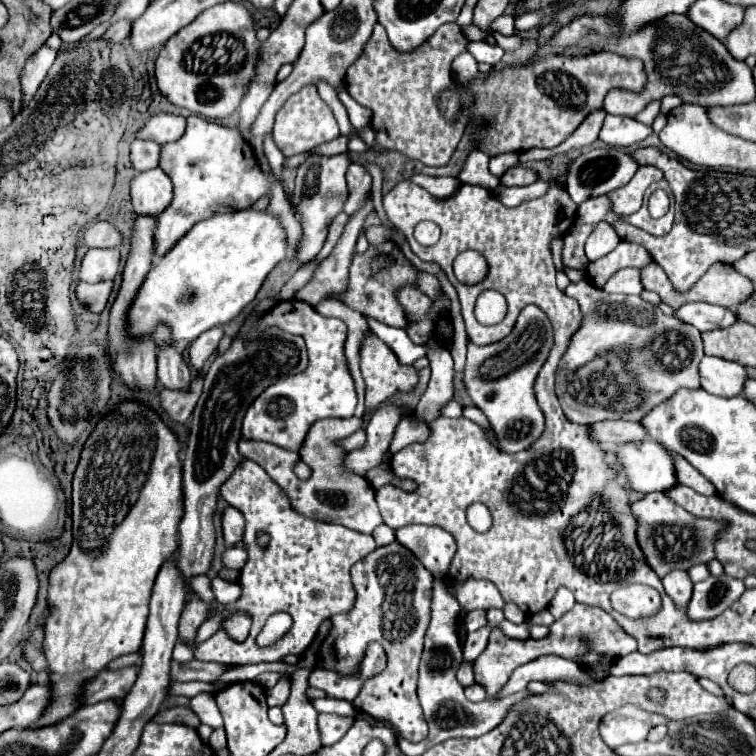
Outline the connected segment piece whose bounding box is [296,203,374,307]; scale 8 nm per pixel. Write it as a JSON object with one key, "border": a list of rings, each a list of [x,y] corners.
{"border":[[[366,203],[364,209],[360,209],[358,213],[352,215],[352,219],[348,221],[334,251],[318,265],[318,269],[314,271],[314,279],[310,279],[296,293],[296,299],[306,301],[312,307],[316,307],[320,301],[324,301],[332,295],[340,295],[342,291],[348,289],[348,269],[350,269],[352,257],[354,257],[354,247],[364,229],[362,223],[372,209],[374,209],[372,203]]]}

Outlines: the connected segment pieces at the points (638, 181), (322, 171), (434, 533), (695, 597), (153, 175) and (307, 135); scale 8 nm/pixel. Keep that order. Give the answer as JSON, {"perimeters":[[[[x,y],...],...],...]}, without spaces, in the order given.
{"perimeters":[[[[642,165],[636,175],[620,189],[614,189],[608,193],[610,205],[612,205],[612,213],[616,215],[632,215],[640,209],[642,205],[642,195],[646,191],[646,187],[652,181],[660,181],[664,177],[664,173],[656,167],[650,165]]],[[[334,155],[334,157],[308,157],[300,167],[296,175],[296,189],[294,189],[294,203],[296,211],[300,213],[300,223],[304,227],[304,237],[300,243],[300,249],[296,253],[296,259],[302,263],[314,259],[328,235],[328,227],[334,221],[338,213],[342,213],[344,203],[348,199],[348,187],[346,187],[346,169],[348,169],[348,157],[346,155]]],[[[406,525],[396,529],[396,539],[408,547],[434,577],[448,573],[456,553],[456,541],[446,529],[434,525]]],[[[728,575],[708,577],[706,581],[694,583],[694,593],[688,603],[690,619],[712,619],[720,615],[744,593],[744,589],[740,579]]],[[[160,169],[138,173],[132,179],[132,205],[138,215],[158,217],[174,199],[170,177]]],[[[312,85],[312,87],[304,87],[304,91],[298,91],[284,103],[284,107],[276,115],[272,135],[274,135],[276,147],[284,153],[284,157],[292,157],[336,139],[340,131],[330,107],[322,101],[322,97],[318,95],[318,89]]]]}

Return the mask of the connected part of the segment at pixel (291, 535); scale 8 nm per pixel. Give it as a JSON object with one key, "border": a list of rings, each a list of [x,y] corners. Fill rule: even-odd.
{"border":[[[244,461],[240,463],[240,469],[236,469],[232,473],[232,477],[228,479],[228,483],[224,483],[224,487],[220,489],[220,495],[236,509],[244,509],[244,517],[246,517],[246,533],[244,533],[244,541],[248,543],[248,563],[244,565],[244,569],[240,571],[240,585],[242,585],[242,597],[236,603],[230,605],[220,605],[216,603],[214,609],[216,613],[224,613],[224,617],[232,611],[248,611],[252,613],[252,629],[250,635],[244,643],[236,643],[232,641],[224,629],[218,629],[208,641],[204,641],[202,645],[198,645],[196,649],[196,659],[200,661],[216,661],[216,663],[234,663],[234,665],[246,665],[246,663],[272,663],[272,661],[282,661],[286,655],[302,655],[310,643],[314,641],[318,627],[322,621],[326,621],[328,617],[336,615],[338,611],[348,611],[348,607],[352,607],[352,599],[356,597],[356,591],[352,591],[352,581],[350,581],[350,567],[364,559],[368,553],[372,553],[376,549],[374,537],[366,535],[366,533],[358,533],[352,531],[344,525],[332,525],[332,523],[322,523],[310,517],[304,517],[302,513],[298,513],[292,505],[290,505],[290,497],[270,479],[270,475],[254,461]],[[258,533],[266,533],[268,535],[268,545],[260,547],[258,545]],[[276,611],[284,611],[290,613],[294,619],[292,629],[272,647],[260,649],[256,647],[256,635],[262,631],[266,619],[276,613]]]}

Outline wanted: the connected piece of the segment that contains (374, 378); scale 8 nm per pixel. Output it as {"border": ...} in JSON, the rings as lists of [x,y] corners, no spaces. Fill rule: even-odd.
{"border":[[[374,333],[366,335],[360,347],[360,371],[366,383],[366,411],[372,411],[376,405],[380,405],[384,399],[388,399],[394,393],[412,393],[418,383],[418,369],[412,365],[402,365],[394,351],[380,341]]]}

